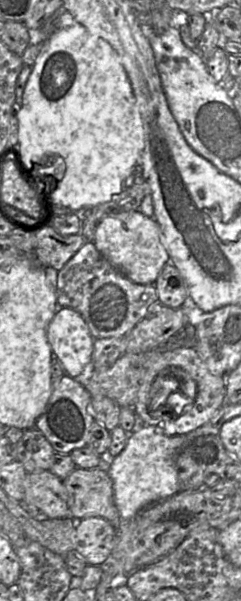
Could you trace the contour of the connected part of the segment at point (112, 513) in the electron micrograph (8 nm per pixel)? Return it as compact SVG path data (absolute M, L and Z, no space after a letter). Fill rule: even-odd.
M76 467L62 483L73 518L101 517L116 530L119 528L122 520L114 504L113 482L106 471Z

